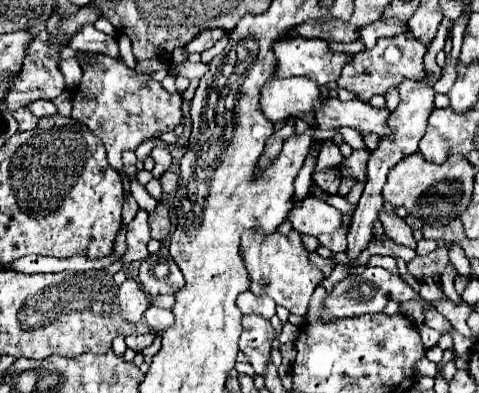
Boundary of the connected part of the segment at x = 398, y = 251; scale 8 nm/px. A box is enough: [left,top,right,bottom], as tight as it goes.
[354,237,416,265]

